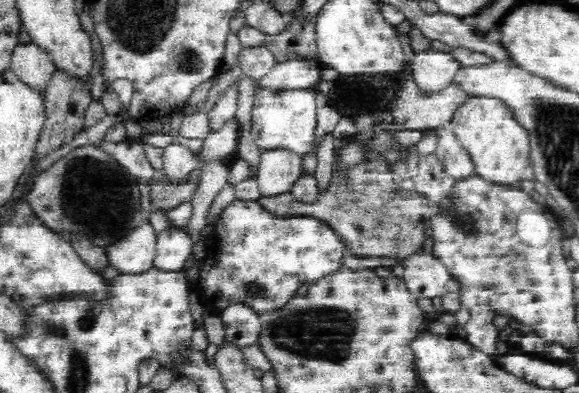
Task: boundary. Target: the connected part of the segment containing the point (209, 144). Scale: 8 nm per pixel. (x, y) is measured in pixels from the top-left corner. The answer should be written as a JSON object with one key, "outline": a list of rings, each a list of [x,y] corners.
{"outline":[[[234,116],[224,122],[217,130],[211,131],[204,139],[200,154],[204,158],[216,161],[233,157],[237,149],[238,135],[240,135],[239,123],[238,116]]]}

